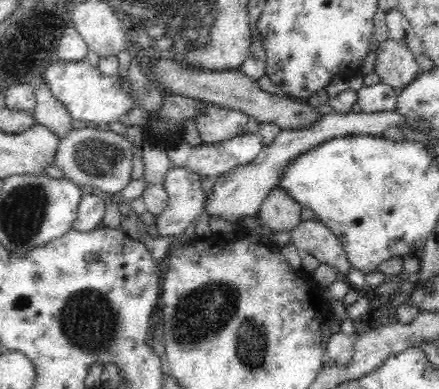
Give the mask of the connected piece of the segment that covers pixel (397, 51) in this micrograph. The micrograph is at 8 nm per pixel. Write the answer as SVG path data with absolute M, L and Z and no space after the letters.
M387 38L375 47L372 55L372 69L380 76L380 81L397 92L420 73L416 57L395 39Z

